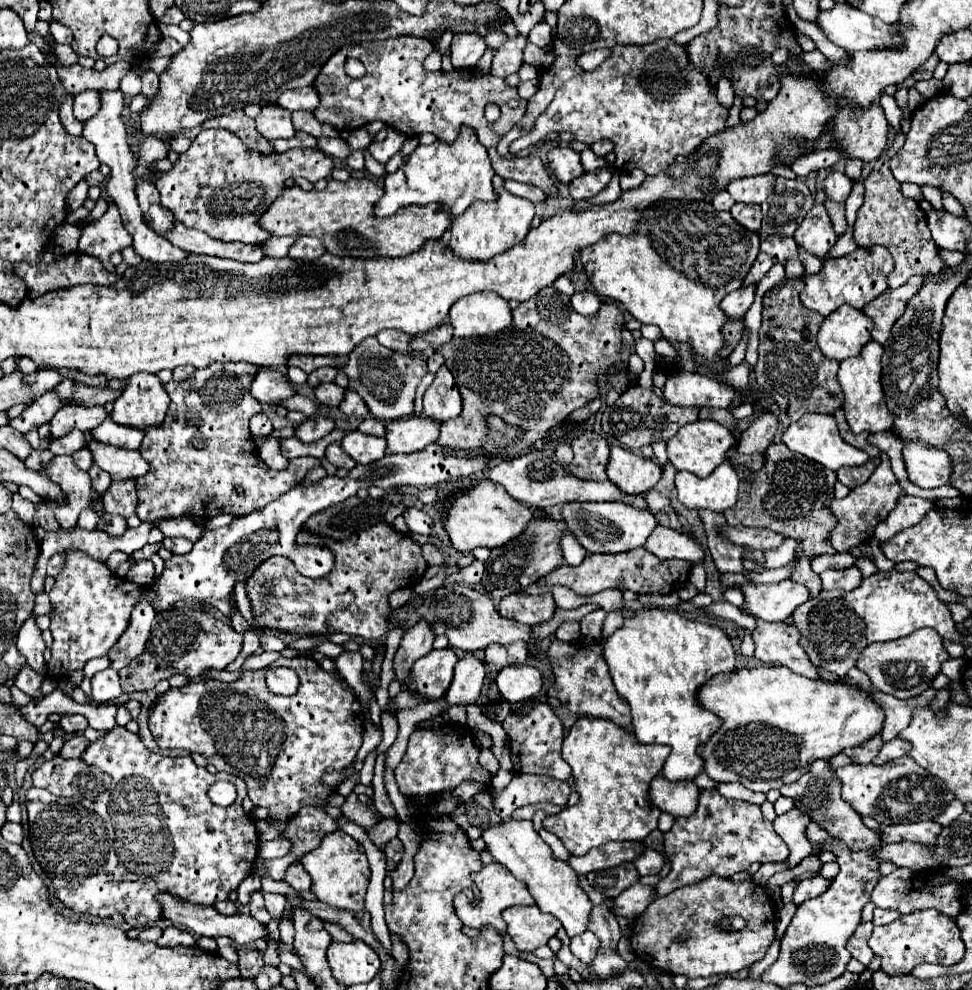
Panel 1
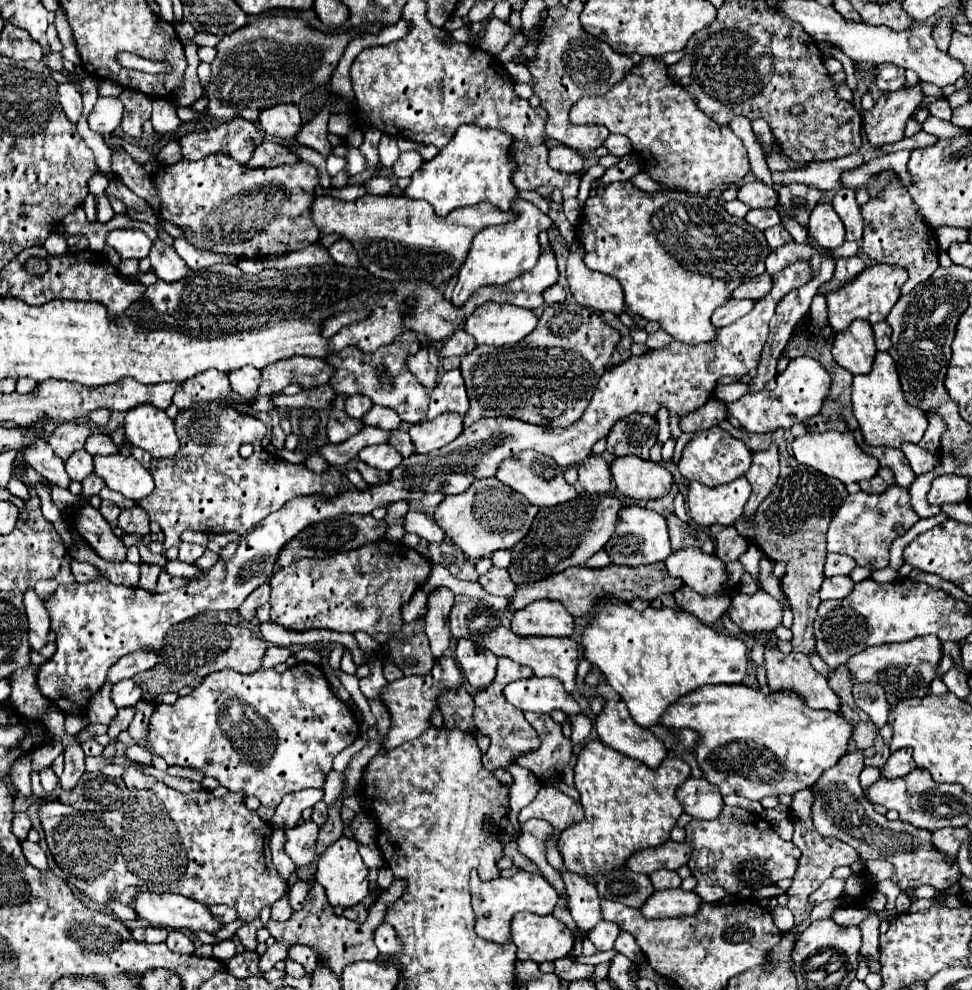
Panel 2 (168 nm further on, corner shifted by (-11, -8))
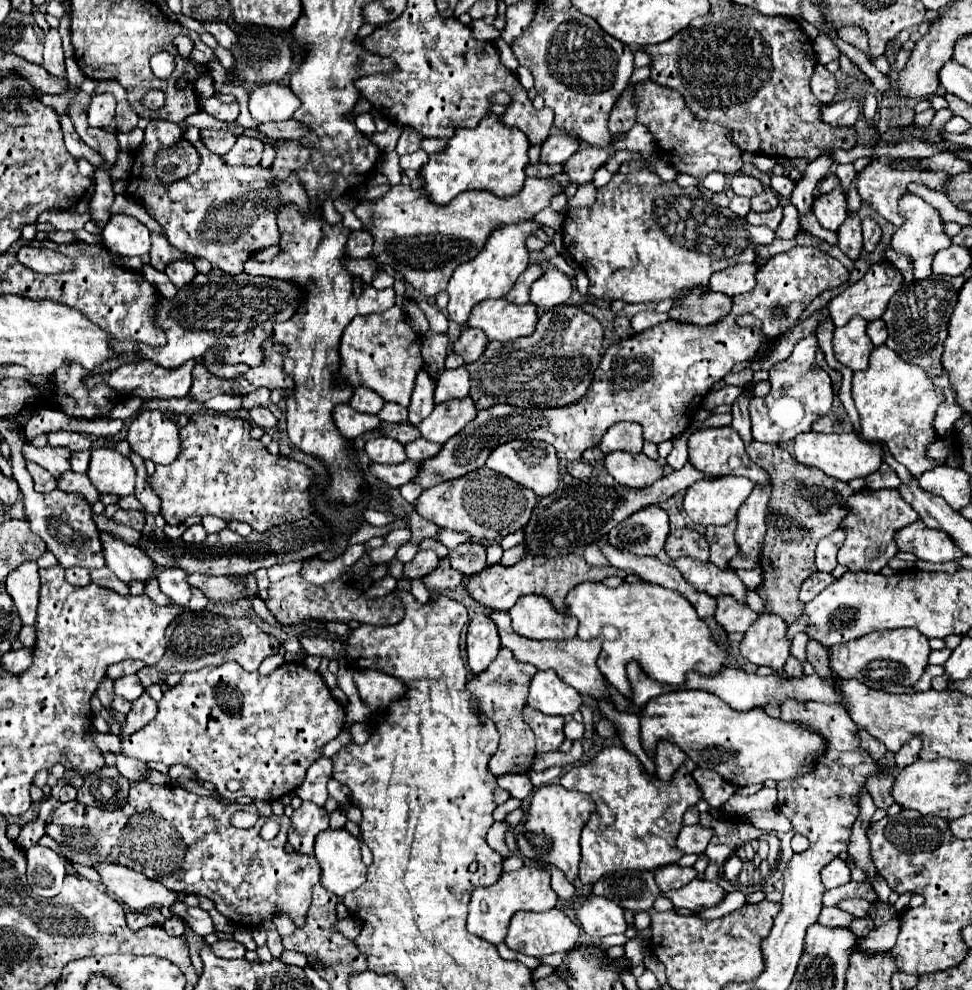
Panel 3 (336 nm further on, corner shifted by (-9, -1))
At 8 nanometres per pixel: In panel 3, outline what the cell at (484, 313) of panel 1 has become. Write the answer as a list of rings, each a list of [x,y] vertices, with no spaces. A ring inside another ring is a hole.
[[[484,300],[472,308],[468,326],[484,330],[488,340],[510,342],[534,332],[538,310],[532,302],[512,304],[502,300]]]

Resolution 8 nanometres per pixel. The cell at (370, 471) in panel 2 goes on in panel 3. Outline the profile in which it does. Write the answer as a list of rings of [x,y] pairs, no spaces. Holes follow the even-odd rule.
[[[404,460],[402,464],[394,464],[394,466],[382,466],[382,464],[370,464],[370,472],[384,484],[400,488],[402,484],[410,482],[416,472],[418,472],[418,462],[412,460]]]

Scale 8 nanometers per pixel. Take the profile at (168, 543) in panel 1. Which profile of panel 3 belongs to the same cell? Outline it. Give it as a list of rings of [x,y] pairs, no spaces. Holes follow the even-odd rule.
[[[194,524],[190,526],[184,534],[182,534],[182,540],[188,542],[188,544],[196,544],[196,542],[202,542],[206,538],[206,530],[202,524]]]

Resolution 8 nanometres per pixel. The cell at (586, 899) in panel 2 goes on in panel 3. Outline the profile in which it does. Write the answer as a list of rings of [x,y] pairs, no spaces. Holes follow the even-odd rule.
[[[560,784],[542,786],[532,794],[532,802],[528,806],[524,830],[516,836],[520,854],[538,862],[538,864],[554,864],[558,866],[568,882],[574,882],[578,878],[578,862],[580,862],[580,830],[584,828],[584,822],[590,818],[594,808],[592,798],[584,792],[566,790]]]

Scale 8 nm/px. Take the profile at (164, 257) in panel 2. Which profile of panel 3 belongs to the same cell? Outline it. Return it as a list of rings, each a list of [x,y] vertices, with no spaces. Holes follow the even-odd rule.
[[[172,260],[166,266],[166,274],[168,274],[168,278],[172,280],[172,284],[176,288],[182,288],[182,286],[186,286],[196,276],[196,268],[188,260]]]

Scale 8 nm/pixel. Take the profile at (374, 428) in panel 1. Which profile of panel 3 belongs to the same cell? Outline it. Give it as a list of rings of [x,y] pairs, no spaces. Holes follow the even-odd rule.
[[[416,438],[416,440],[412,440],[412,442],[406,442],[404,448],[406,448],[406,456],[408,456],[410,460],[432,458],[432,456],[440,450],[438,444],[432,444],[432,442],[424,440],[424,438]]]

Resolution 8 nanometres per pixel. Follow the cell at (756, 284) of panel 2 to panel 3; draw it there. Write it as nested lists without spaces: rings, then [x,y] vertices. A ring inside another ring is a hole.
[[[758,264],[730,266],[728,270],[712,274],[712,290],[730,296],[750,292],[756,286],[756,272],[758,272]]]

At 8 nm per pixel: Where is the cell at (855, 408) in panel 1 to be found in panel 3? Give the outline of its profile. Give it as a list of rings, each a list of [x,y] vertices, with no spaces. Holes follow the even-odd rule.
[[[888,346],[872,350],[870,366],[864,372],[854,372],[852,398],[856,402],[864,440],[882,440],[888,444],[892,456],[904,464],[912,476],[920,476],[934,468],[936,462],[924,460],[924,448],[936,440],[932,420],[938,404],[944,400],[942,392],[934,388],[932,380],[920,366],[904,362]]]

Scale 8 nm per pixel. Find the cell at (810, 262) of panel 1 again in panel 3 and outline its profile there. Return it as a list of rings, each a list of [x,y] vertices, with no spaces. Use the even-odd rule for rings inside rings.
[[[822,318],[822,320],[818,322],[818,326],[816,326],[816,336],[818,336],[820,348],[822,348],[824,354],[826,354],[826,362],[828,362],[828,365],[841,372],[841,369],[845,366],[835,359],[832,342],[830,342],[834,328],[836,328],[836,326],[834,326],[834,322],[832,322],[830,318]]]

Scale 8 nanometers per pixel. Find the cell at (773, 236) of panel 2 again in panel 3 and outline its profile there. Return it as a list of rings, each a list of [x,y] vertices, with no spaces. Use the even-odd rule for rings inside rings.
[[[778,206],[776,210],[764,212],[764,214],[748,214],[748,222],[754,226],[768,226],[770,230],[776,230],[778,224],[782,220],[782,206]]]

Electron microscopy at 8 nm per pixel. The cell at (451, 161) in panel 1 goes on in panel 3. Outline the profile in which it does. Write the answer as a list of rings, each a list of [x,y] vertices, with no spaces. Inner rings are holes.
[[[488,116],[478,128],[458,128],[442,152],[428,156],[428,162],[420,170],[424,178],[422,190],[436,204],[448,204],[466,190],[488,190],[498,198],[510,198],[524,184],[528,148],[528,138],[518,128],[508,128],[496,116]]]

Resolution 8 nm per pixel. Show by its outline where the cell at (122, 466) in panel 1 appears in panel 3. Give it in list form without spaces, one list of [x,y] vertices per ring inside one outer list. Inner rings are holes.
[[[96,448],[92,450],[88,478],[100,492],[128,496],[134,494],[136,468],[130,458],[122,456],[120,452],[112,448]]]

